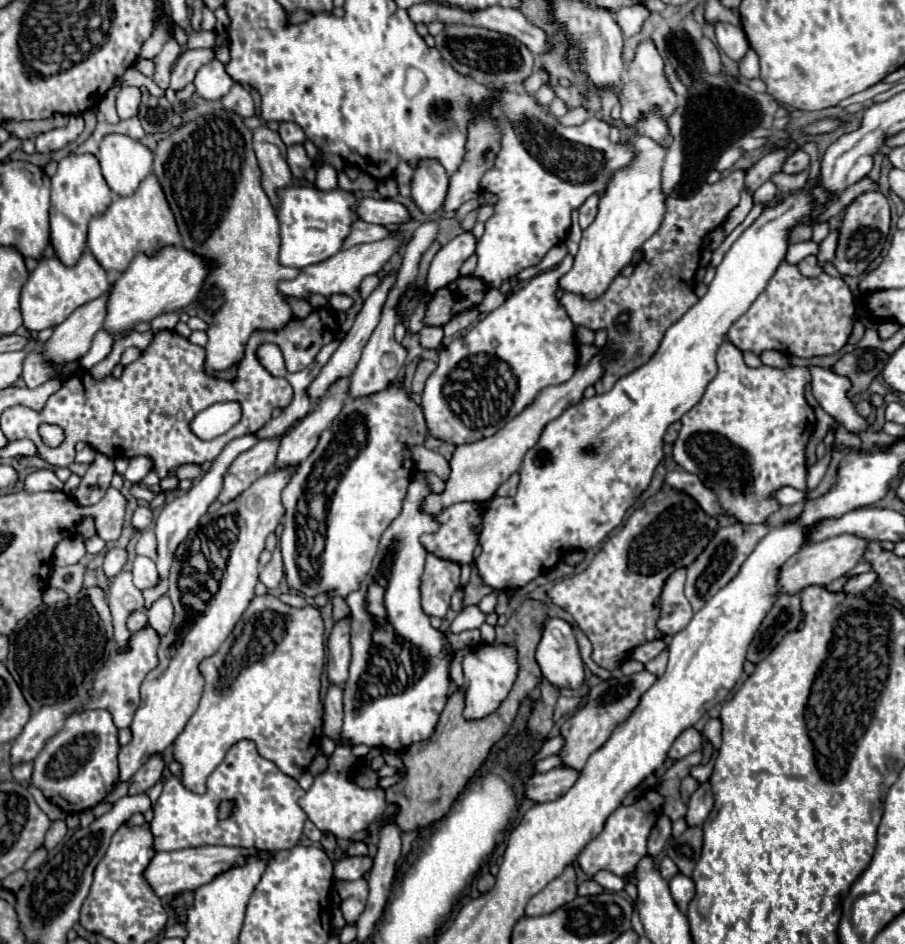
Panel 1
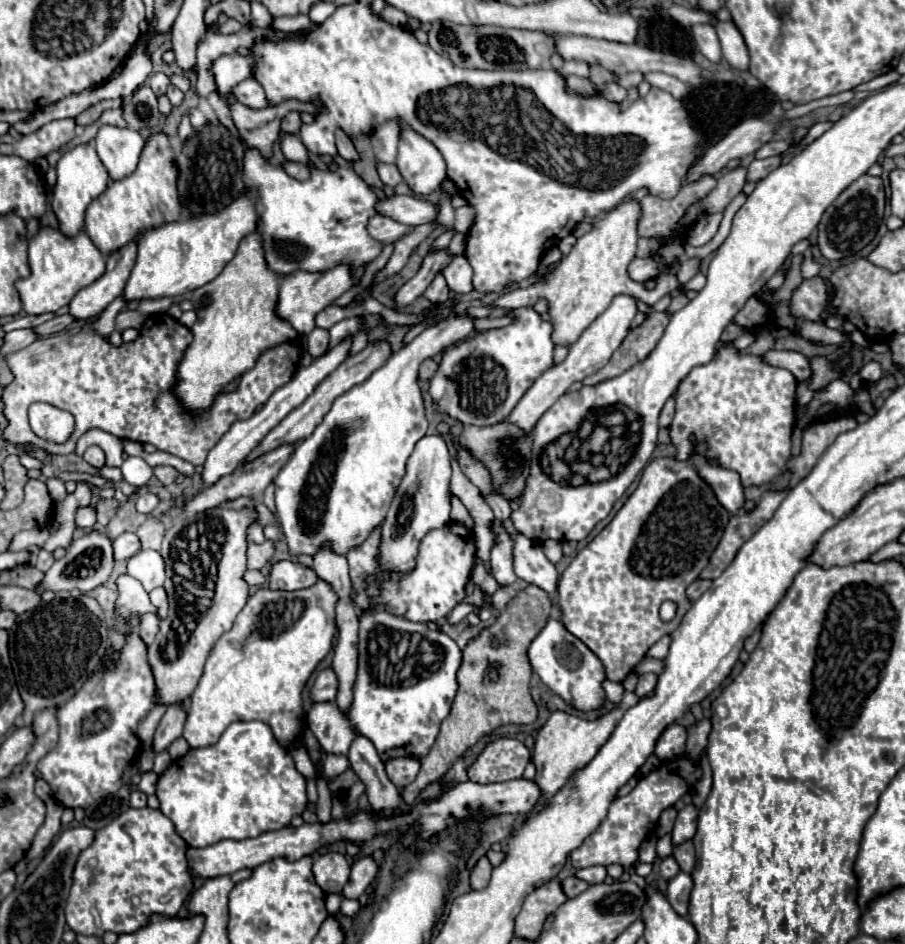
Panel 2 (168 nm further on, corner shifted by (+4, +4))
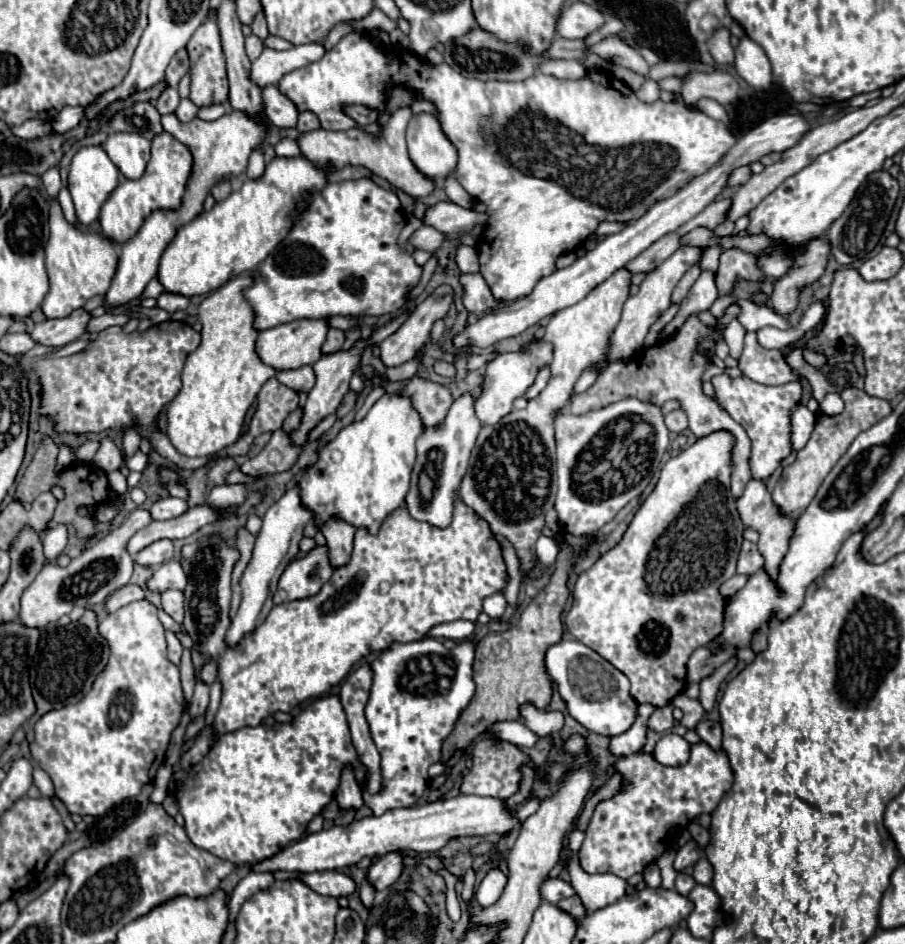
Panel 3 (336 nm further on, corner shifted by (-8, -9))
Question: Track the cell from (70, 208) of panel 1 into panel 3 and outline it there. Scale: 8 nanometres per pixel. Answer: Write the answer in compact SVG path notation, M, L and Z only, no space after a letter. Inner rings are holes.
M88 145L88 147L78 149L78 153L74 155L72 165L70 165L68 189L74 199L74 207L76 207L76 215L78 215L80 225L90 225L98 219L102 203L116 189L118 179L120 179L118 167L110 161L110 157L106 155L106 151L100 145Z

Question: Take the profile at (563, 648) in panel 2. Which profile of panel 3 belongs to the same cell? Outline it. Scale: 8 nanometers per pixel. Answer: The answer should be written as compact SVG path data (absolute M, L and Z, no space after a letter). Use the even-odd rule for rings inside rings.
M562 639L560 643L552 645L546 653L546 669L552 681L558 683L558 691L566 701L570 715L588 731L616 737L628 731L636 721L638 703L630 695L628 677L584 643Z

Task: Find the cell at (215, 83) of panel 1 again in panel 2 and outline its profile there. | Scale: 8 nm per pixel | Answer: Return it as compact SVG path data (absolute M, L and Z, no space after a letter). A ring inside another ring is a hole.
M238 52L224 54L212 62L210 70L214 76L216 90L220 94L228 94L234 88L234 84L238 84L254 74L254 58L252 56L244 58Z

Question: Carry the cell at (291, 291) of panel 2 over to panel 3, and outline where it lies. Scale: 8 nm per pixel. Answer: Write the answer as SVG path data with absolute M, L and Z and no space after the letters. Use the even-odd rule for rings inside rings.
M326 319L318 321L292 321L286 325L276 325L274 329L266 329L258 333L256 339L256 355L264 365L270 365L276 373L298 369L302 365L314 365L322 357L322 343L326 339Z

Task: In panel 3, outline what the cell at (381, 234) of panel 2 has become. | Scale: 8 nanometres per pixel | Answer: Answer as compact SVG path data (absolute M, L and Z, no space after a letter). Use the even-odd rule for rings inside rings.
M424 225L424 227L420 227L420 229L410 237L410 245L416 247L416 249L424 249L424 251L434 253L434 251L442 245L444 239L446 239L444 233L436 231L436 229L430 227L430 225Z

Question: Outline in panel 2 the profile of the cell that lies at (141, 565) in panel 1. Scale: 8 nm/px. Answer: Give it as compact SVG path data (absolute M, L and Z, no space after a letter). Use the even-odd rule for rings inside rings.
M140 550L128 560L128 574L140 580L146 592L164 584L164 560L154 550Z

